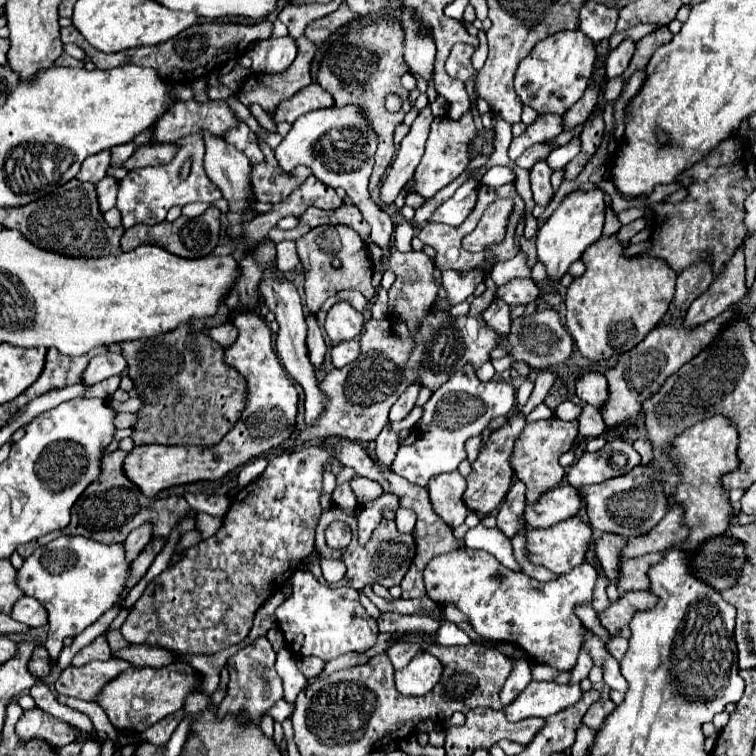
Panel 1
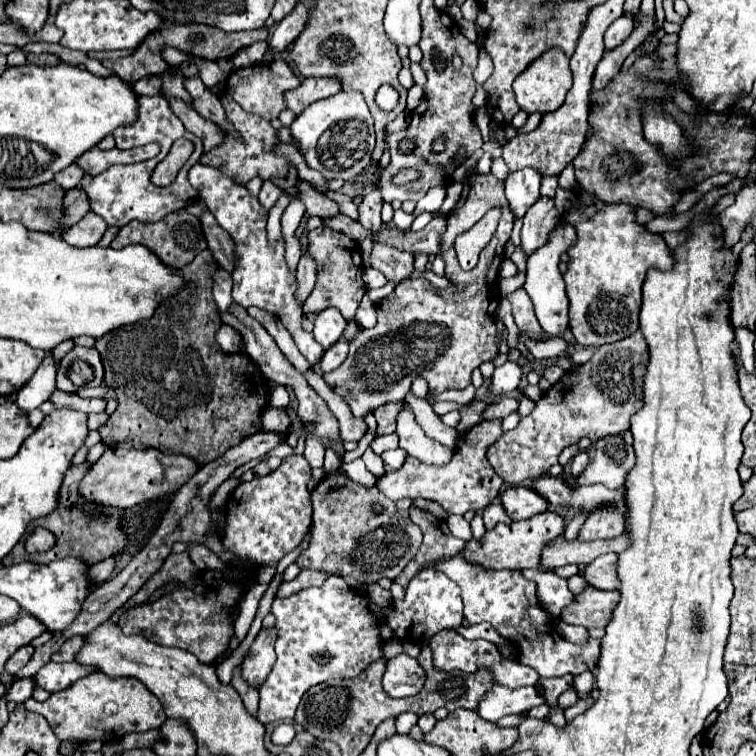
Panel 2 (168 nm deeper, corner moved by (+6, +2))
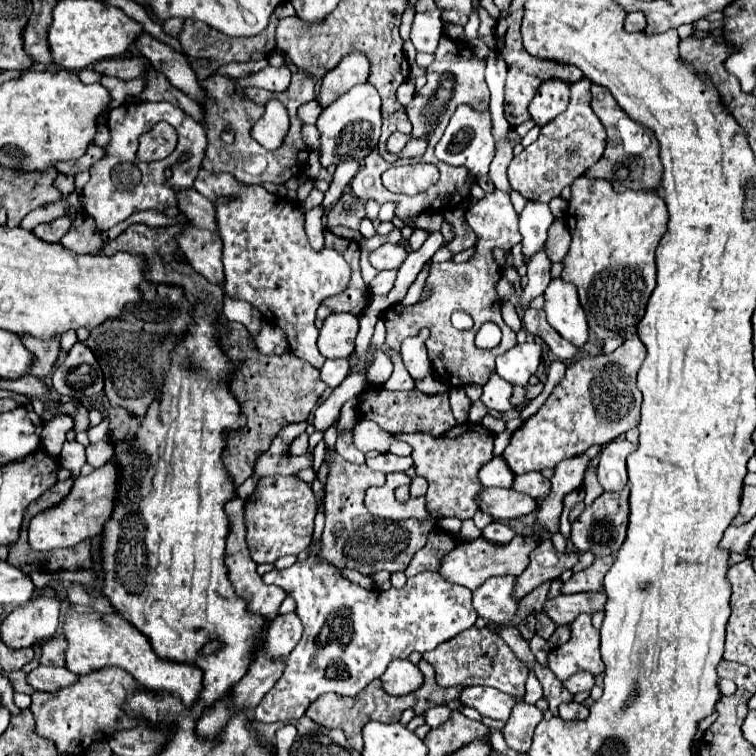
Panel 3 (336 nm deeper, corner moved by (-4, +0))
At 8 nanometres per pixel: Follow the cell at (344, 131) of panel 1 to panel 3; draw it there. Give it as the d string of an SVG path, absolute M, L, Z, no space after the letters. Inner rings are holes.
M369 83L355 85L351 91L335 99L325 107L317 119L317 129L321 133L321 165L339 165L345 159L363 161L379 143L381 135L381 99L375 87Z

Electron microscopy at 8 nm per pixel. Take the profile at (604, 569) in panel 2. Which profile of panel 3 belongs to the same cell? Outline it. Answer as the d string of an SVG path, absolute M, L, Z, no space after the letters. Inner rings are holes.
M613 555L597 557L593 565L585 571L573 573L569 581L563 583L563 593L581 593L581 591L603 591L603 577L613 563Z

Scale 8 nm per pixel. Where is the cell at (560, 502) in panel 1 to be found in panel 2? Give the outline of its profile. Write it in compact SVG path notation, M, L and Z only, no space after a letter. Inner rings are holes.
M523 485L509 487L507 491L503 491L499 495L499 501L501 501L505 513L513 521L529 519L537 513L543 513L543 511L547 511L547 505L549 505L539 493L535 493L531 487L523 487Z

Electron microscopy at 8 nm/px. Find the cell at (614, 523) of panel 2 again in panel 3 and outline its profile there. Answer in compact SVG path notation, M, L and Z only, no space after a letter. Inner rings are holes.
M629 487L617 493L603 493L599 495L591 507L587 507L579 519L571 525L571 541L577 551L591 551L595 557L613 555L625 539L627 531L627 499L629 499Z

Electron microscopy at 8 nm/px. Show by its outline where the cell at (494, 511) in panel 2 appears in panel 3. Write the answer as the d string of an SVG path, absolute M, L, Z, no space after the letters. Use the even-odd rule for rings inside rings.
M493 521L493 523L489 523L483 529L483 535L481 537L485 537L491 543L505 545L505 543L509 543L515 537L515 529L509 523L505 523L505 521Z

